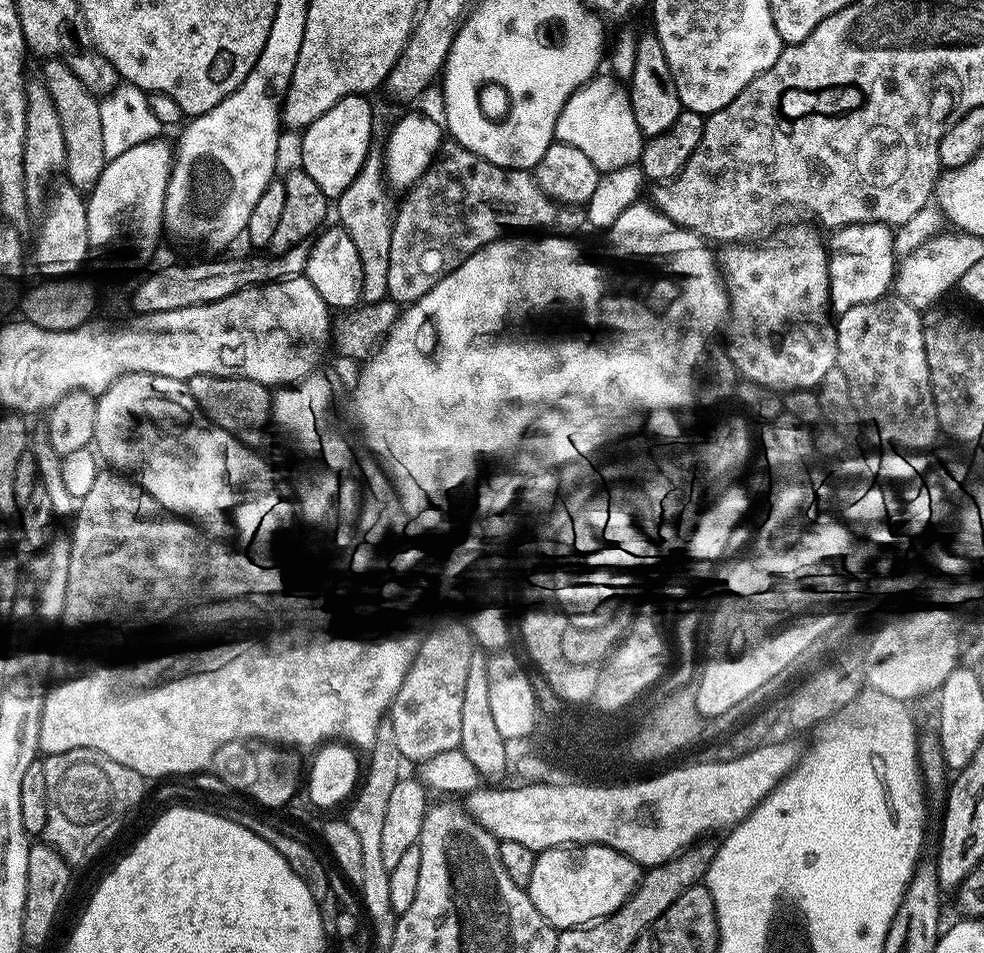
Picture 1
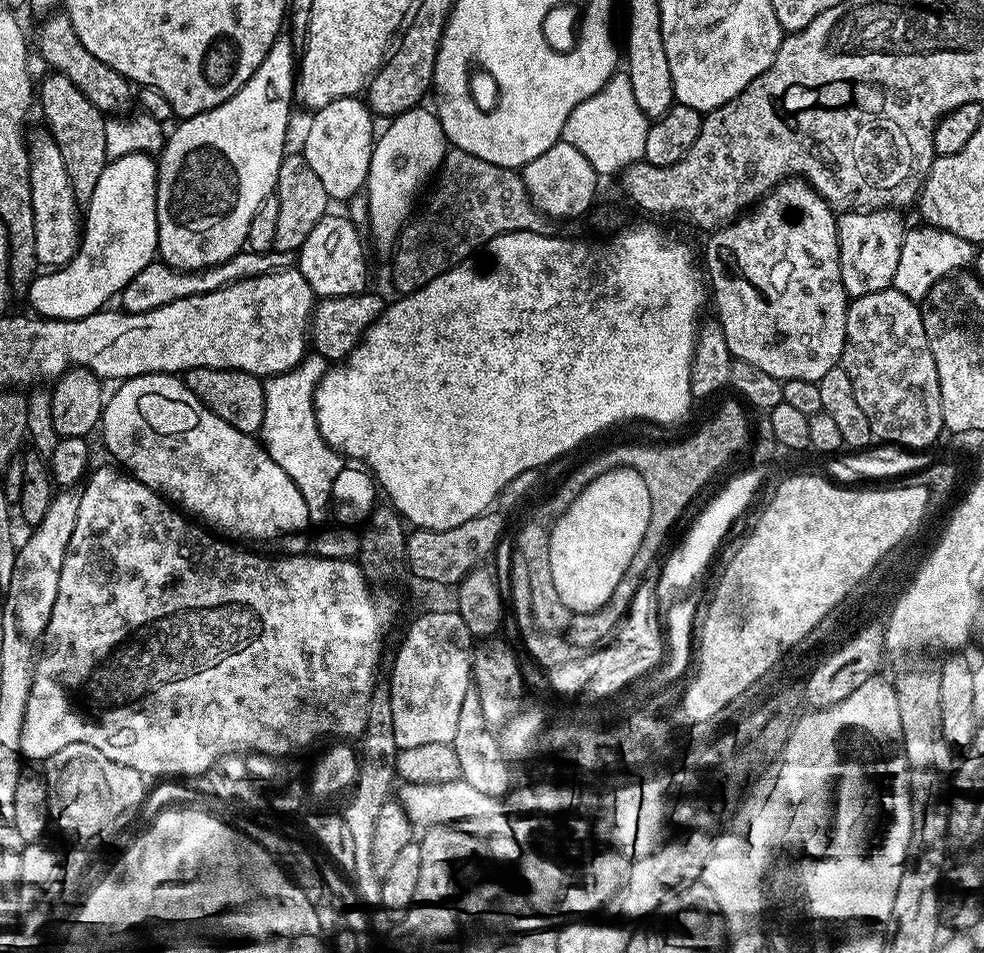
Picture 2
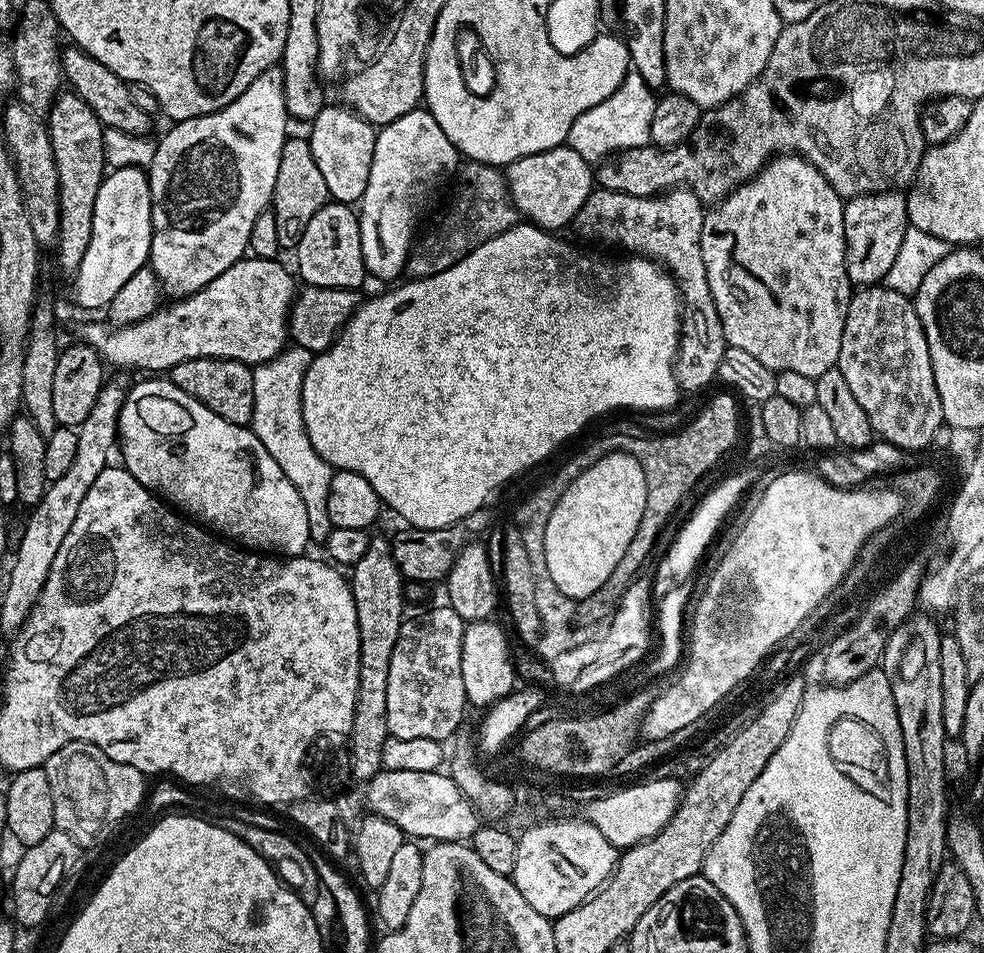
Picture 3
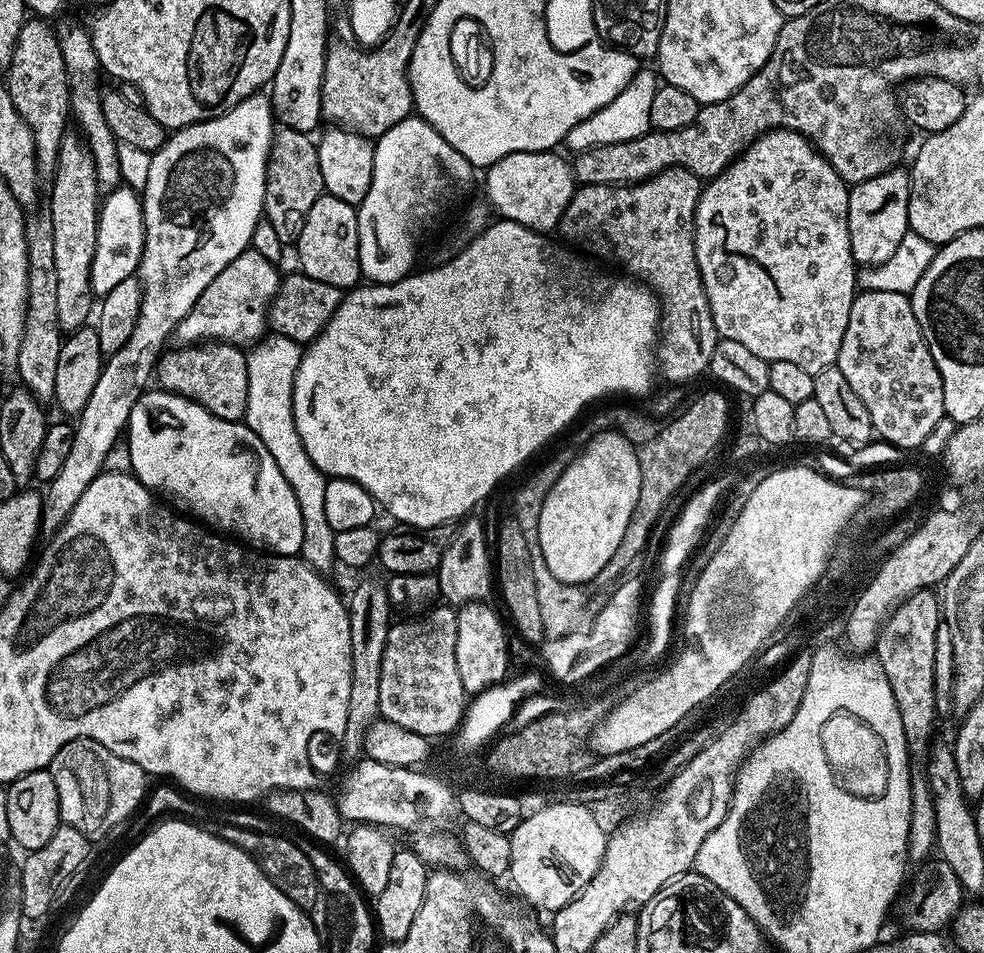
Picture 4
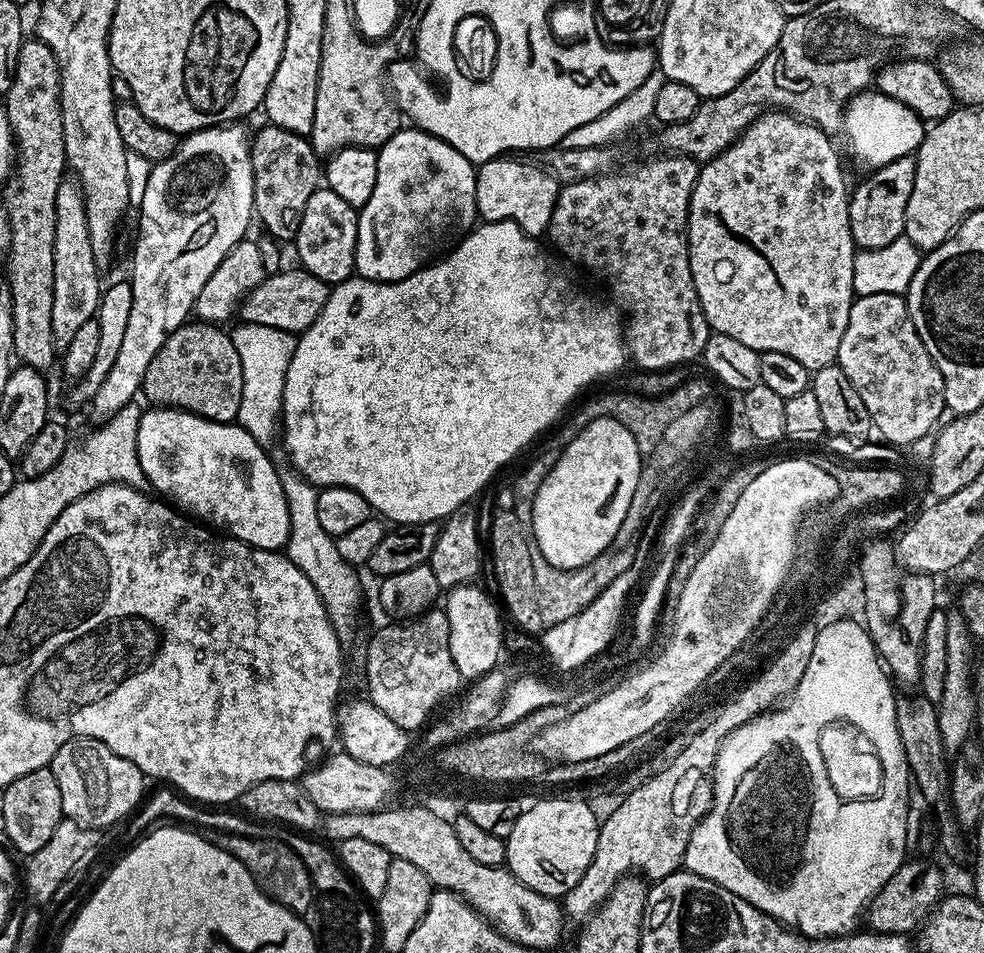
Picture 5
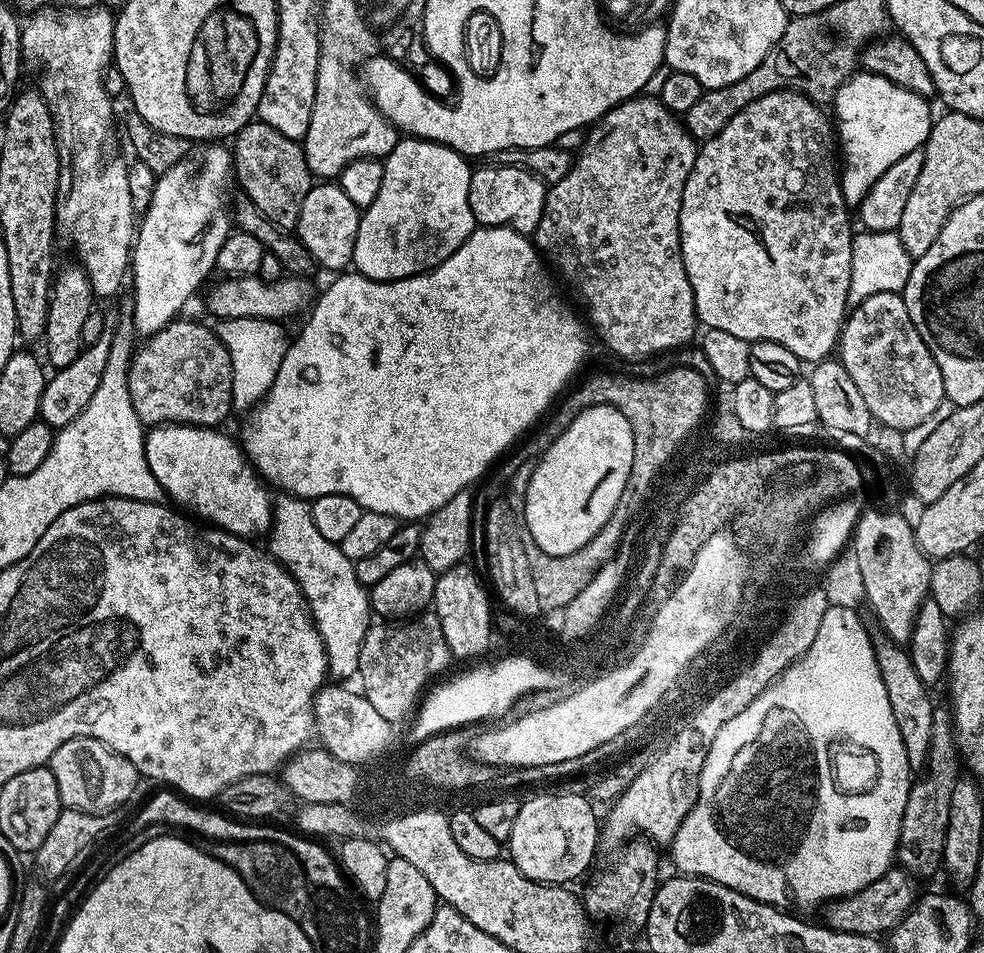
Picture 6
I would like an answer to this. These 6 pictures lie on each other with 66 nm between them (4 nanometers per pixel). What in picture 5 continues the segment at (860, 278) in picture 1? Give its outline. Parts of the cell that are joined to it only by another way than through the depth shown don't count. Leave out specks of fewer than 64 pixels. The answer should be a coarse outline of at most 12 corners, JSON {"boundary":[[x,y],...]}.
{"boundary":[[915,155],[867,173],[848,197],[857,249],[904,235]]}

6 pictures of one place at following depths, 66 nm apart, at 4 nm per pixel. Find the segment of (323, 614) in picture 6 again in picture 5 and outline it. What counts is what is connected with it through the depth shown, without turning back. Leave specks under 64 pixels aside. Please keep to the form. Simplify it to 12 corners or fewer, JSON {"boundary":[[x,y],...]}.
{"boundary":[[278,471],[292,519],[286,554],[314,582],[337,634],[360,612],[357,569],[322,530],[319,491]]}

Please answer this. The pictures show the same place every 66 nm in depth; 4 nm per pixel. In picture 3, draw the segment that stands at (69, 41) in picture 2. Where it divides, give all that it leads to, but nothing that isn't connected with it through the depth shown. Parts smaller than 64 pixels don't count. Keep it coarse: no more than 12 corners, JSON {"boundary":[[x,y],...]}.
{"boundary":[[75,46],[61,51],[67,87],[105,129],[147,137],[154,122],[128,81]]}

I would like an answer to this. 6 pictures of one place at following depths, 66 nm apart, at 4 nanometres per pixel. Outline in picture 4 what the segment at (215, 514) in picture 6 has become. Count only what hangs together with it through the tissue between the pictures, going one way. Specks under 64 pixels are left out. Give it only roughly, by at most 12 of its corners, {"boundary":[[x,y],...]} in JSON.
{"boundary":[[178,394],[130,410],[132,475],[265,554],[302,510],[247,424]]}

